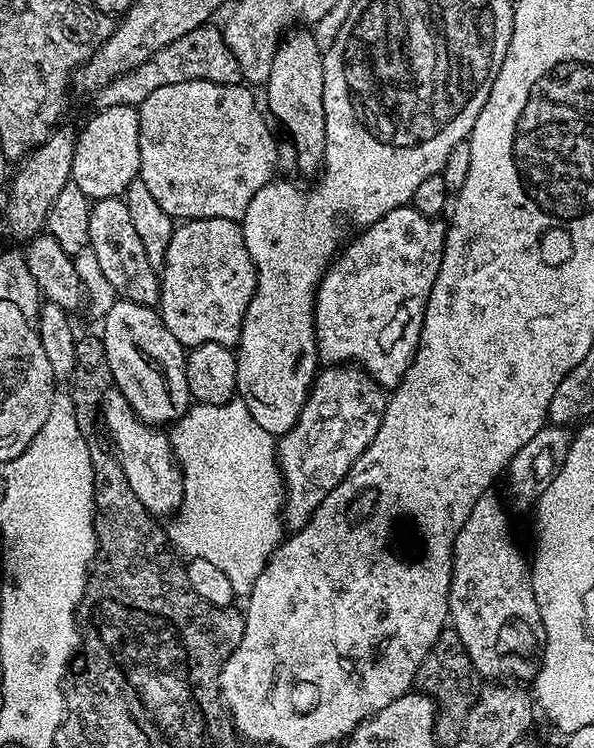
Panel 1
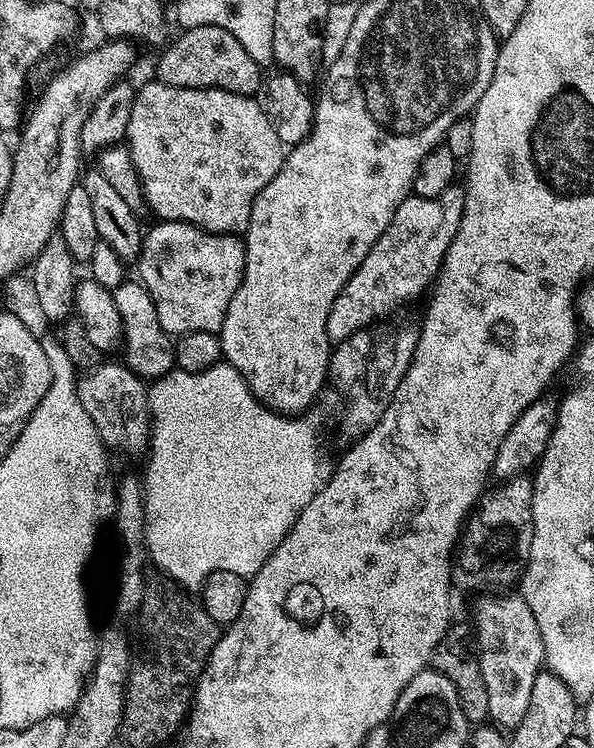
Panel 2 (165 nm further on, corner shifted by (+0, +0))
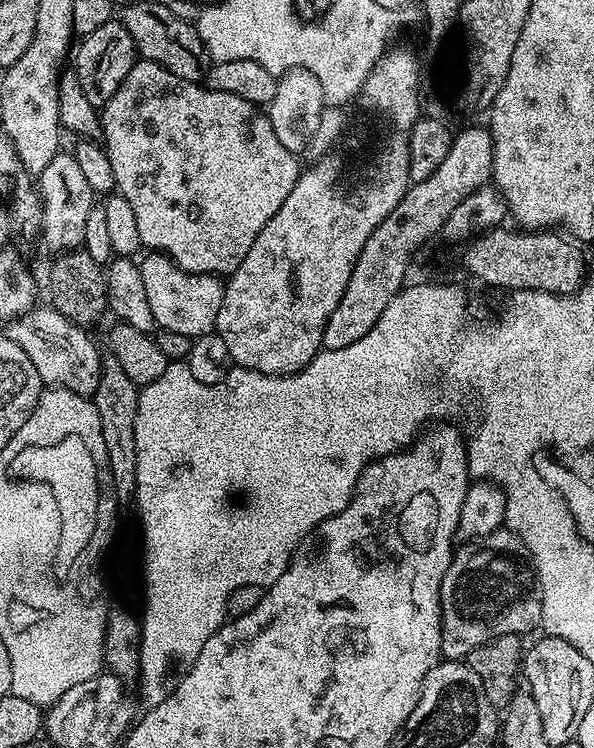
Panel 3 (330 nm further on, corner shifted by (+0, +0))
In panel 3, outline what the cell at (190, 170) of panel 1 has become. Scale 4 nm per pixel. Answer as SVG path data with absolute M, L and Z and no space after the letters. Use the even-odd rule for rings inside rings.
M143 58L137 59L130 74L126 74L122 86L118 86L118 90L114 90L112 97L102 105L100 131L104 153L110 158L110 166L114 170L115 191L123 196L134 210L141 245L153 252L163 252L181 270L199 276L227 278L234 270L238 270L238 266L242 266L242 258L250 254L254 238L258 238L258 234L262 234L262 226L266 226L266 222L270 222L270 218L278 214L278 206L286 202L286 194L294 190L294 182L298 182L302 171L298 156L278 142L267 115L257 105L246 102L246 98L238 98L238 94L222 94L222 90L210 90L203 83L178 78L170 74L170 70Z

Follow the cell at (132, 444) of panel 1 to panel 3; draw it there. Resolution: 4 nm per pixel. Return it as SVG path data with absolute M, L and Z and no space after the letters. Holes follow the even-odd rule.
M33 306L26 315L7 321L3 325L2 335L26 350L26 358L34 362L41 385L65 388L79 396L95 397L102 352L96 349L95 342L88 337L89 333L70 322L70 318L58 314L58 310L51 306L40 307Z

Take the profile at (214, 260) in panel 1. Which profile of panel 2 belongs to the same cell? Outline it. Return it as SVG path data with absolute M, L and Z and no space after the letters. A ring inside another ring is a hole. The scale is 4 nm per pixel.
M160 220L140 241L138 279L154 298L162 330L175 338L187 332L219 333L230 298L244 281L244 242L239 235L207 232L180 220Z

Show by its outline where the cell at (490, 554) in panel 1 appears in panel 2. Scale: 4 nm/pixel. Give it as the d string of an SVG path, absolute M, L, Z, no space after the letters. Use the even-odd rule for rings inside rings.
M498 594L483 600L486 601L476 610L476 640L480 643L478 659L486 682L486 698L490 698L488 714L501 729L511 730L526 718L526 710L530 710L534 678L546 664L544 643L538 622L534 622L534 614L526 606L523 595Z

